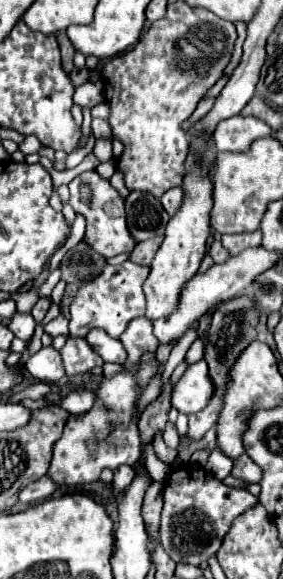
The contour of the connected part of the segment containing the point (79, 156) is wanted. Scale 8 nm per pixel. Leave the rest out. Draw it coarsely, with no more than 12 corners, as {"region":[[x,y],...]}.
{"region":[[93,133],[83,149],[67,156],[66,168],[73,169],[92,151],[95,138]]}

